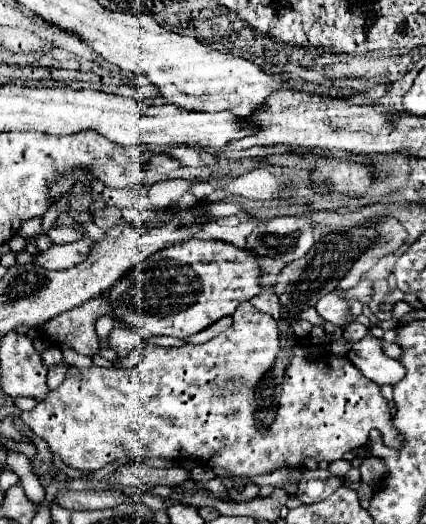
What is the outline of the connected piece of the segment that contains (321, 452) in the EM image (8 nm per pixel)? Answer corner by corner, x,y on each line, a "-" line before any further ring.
242,303
234,313
232,327
202,345
154,345
132,369
104,369
96,365
90,369
68,367
64,381
50,391
44,401
36,403
32,411
24,413
24,423
34,435
50,443
64,465
88,473
102,469
116,459
134,461
144,457
166,457
184,461
196,457
206,467
218,465
238,477
256,477
286,463
302,465
306,457
316,457
316,461
342,459
346,453
366,445
370,429
378,429
388,447
402,447
404,439
392,425
388,401
380,395
380,387
370,383
370,379
366,379
346,356
306,361
302,341
300,345
294,341
294,359
286,371
286,395
282,395
278,417
268,431
260,431
254,423
254,387
272,367
278,351
278,323
268,313
258,311
250,303

